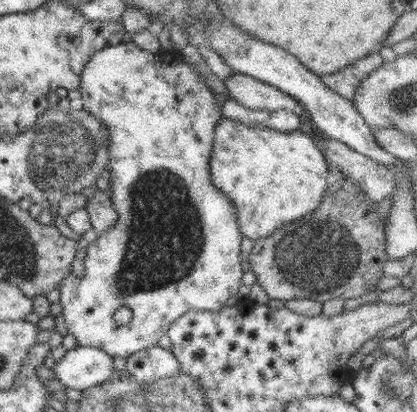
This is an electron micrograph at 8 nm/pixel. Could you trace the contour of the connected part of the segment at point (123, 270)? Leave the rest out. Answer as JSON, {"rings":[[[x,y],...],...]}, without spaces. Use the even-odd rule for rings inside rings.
{"rings":[[[121,42],[117,46],[107,46],[103,50],[98,50],[93,54],[91,60],[87,62],[81,74],[81,86],[79,90],[82,96],[82,108],[89,111],[91,115],[99,118],[103,125],[107,125],[107,133],[110,135],[109,147],[109,190],[111,205],[117,213],[115,226],[109,230],[98,234],[95,242],[89,242],[84,256],[84,274],[79,277],[71,274],[61,281],[59,286],[60,304],[63,307],[61,315],[67,330],[78,341],[78,346],[89,346],[99,348],[105,354],[113,357],[129,358],[137,352],[150,347],[158,346],[159,339],[169,330],[169,327],[180,316],[192,310],[218,311],[225,306],[225,302],[231,296],[237,296],[239,287],[242,285],[243,266],[241,266],[241,242],[243,233],[239,229],[235,205],[231,199],[213,185],[211,181],[211,171],[209,171],[209,158],[214,144],[214,130],[217,122],[223,117],[217,98],[211,88],[205,83],[205,78],[201,77],[185,61],[179,60],[169,54],[156,54],[143,50],[131,42]],[[119,306],[127,306],[131,309],[133,317],[129,324],[118,326],[114,319],[114,312]]]}

